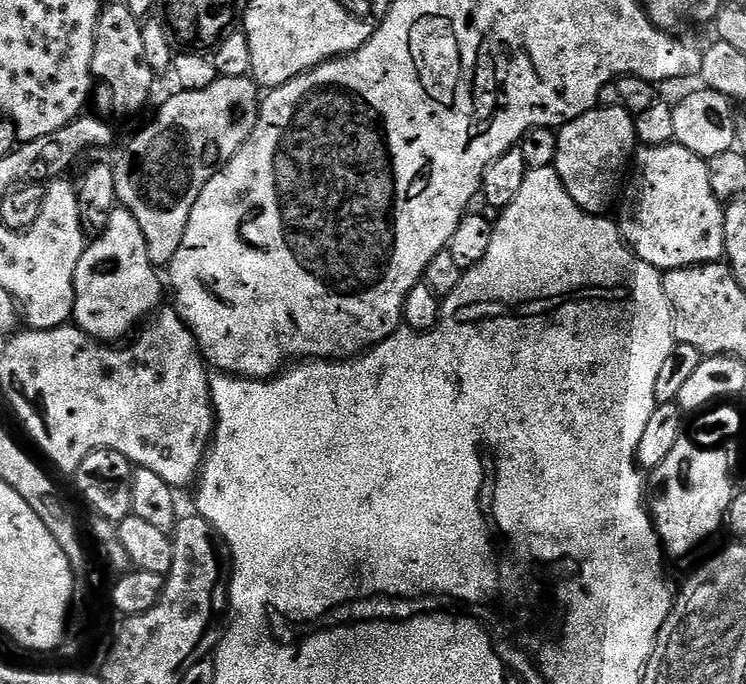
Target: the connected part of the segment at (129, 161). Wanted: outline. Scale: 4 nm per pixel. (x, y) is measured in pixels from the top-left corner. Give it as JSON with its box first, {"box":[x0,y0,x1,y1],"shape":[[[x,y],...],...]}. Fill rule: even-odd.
{"box":[115,75,262,266],"shape":[[[251,75],[239,76],[238,78],[226,78],[221,76],[215,80],[210,86],[206,86],[206,90],[183,90],[173,91],[173,96],[161,106],[156,112],[156,121],[148,124],[132,141],[128,144],[128,149],[120,156],[120,161],[115,161],[116,170],[116,198],[117,201],[125,208],[130,210],[130,214],[134,214],[134,218],[138,218],[138,226],[142,226],[142,234],[146,234],[146,250],[150,250],[150,262],[157,266],[167,266],[172,263],[174,254],[178,254],[178,246],[182,246],[182,234],[186,234],[186,222],[190,222],[190,210],[194,210],[194,202],[198,202],[198,194],[202,194],[202,190],[206,186],[206,182],[210,182],[210,178],[219,172],[224,165],[230,162],[230,158],[234,158],[234,154],[238,154],[238,150],[250,138],[250,134],[254,130],[254,126],[260,117],[260,105],[262,103],[261,89],[258,87]]]}

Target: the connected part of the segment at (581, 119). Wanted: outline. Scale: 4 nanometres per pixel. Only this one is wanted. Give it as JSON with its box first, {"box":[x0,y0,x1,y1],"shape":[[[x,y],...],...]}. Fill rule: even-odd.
{"box":[555,106,638,216],"shape":[[[597,106],[574,118],[558,132],[558,154],[555,169],[566,194],[583,212],[604,216],[607,208],[617,203],[626,180],[626,173],[638,147],[636,121],[625,108]]]}

